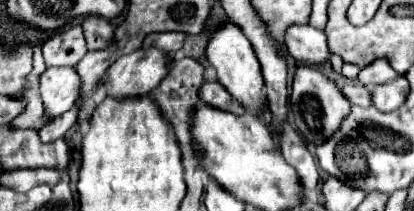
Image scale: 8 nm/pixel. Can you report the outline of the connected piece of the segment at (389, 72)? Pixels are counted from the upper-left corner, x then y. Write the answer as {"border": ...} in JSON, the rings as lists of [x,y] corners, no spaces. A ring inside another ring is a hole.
{"border":[[[380,59],[380,61],[374,61],[372,65],[366,65],[360,75],[358,75],[358,81],[364,83],[364,85],[378,85],[378,83],[388,83],[392,79],[396,79],[396,71],[388,65],[388,61]]]}

